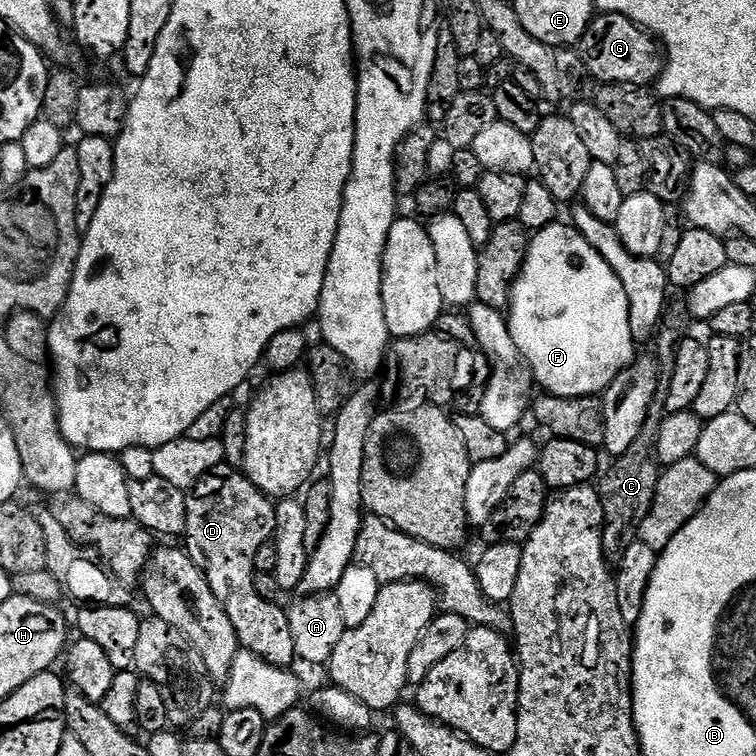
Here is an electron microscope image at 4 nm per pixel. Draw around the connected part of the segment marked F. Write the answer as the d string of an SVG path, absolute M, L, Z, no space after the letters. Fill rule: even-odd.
M557 222L546 226L542 231L535 233L529 239L528 253L524 259L524 269L520 271L520 276L516 279L516 285L512 288L512 303L506 312L508 318L508 329L518 346L518 350L524 355L524 363L532 370L533 381L537 385L544 387L543 391L550 396L565 396L574 398L575 396L595 396L599 397L618 378L618 374L627 368L638 355L638 345L631 336L630 328L630 306L623 289L622 282L619 281L618 274L611 269L602 254L598 252L590 242L584 238L576 227L571 223Z

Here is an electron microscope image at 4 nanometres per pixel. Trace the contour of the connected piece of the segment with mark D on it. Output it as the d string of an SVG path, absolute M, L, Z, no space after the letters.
M221 466L206 474L187 493L186 551L202 570L214 598L226 610L234 634L245 652L253 652L268 664L291 669L298 657L294 650L294 634L290 634L287 611L279 603L262 598L254 590L256 555L276 535L276 504L241 469Z

